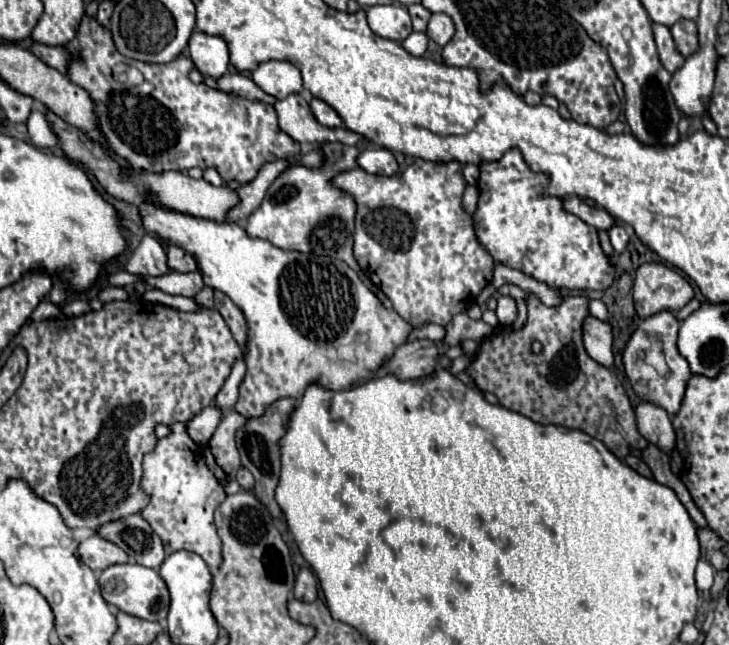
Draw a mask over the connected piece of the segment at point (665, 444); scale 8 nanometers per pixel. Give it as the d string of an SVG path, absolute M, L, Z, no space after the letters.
M640 400L634 412L636 412L638 432L650 444L660 446L664 452L670 452L676 444L676 434L674 434L668 412L648 400Z

